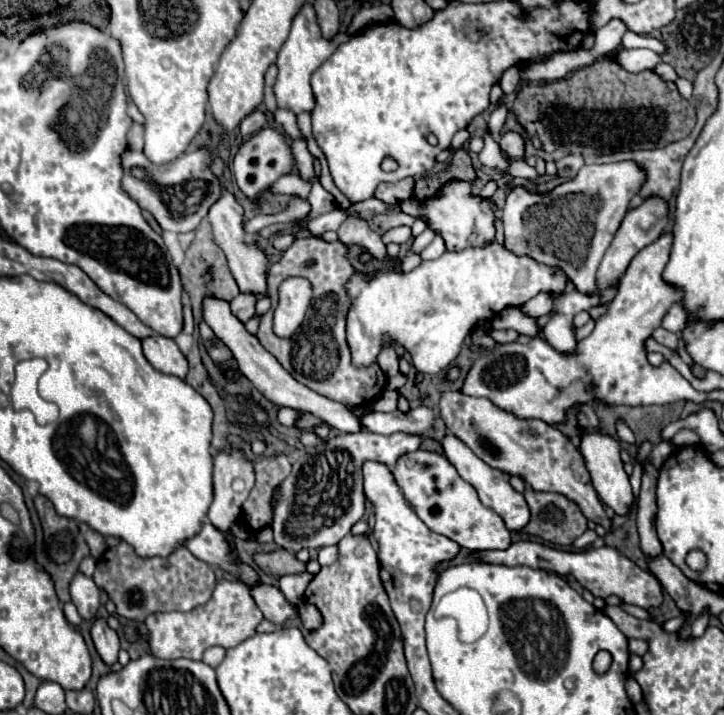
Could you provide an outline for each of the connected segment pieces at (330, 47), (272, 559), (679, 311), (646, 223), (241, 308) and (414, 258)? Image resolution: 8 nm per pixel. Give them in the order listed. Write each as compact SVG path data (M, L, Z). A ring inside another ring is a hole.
M305 3L299 9L299 13L293 17L289 37L283 43L281 51L279 51L279 59L277 59L279 75L277 75L277 81L275 81L277 105L287 107L287 109L291 109L295 113L311 111L315 107L315 99L313 99L313 91L311 91L311 75L321 67L323 61L327 61L333 55L337 45L341 45L343 41L348 41L353 35L355 34L340 32L331 39L325 39L321 35L319 23L317 23L317 13L315 13L313 3Z
M277 549L271 553L255 553L253 561L255 561L257 569L263 571L263 575L271 577L271 579L279 579L289 573L305 571L305 563L297 561L295 555L285 549Z
M675 303L671 309L669 309L669 313L665 315L665 319L663 319L663 329L667 329L667 331L671 331L673 333L681 333L687 324L687 315L685 309L679 305L679 303Z
M657 195L645 199L639 207L627 211L627 215L625 215L625 219L623 219L619 231L615 233L615 239L613 239L611 247L607 249L607 253L605 253L605 257L603 257L603 261L601 261L599 273L597 273L597 283L599 283L599 293L601 293L601 301L603 301L603 303L609 303L609 301L615 297L615 289L611 289L611 287L613 287L613 283L615 283L619 277L623 277L623 273L625 273L629 261L631 261L645 245L653 243L653 241L669 227L669 221L671 221L671 219L669 219L669 203L667 203L663 197L657 197Z
M239 293L233 301L231 301L231 311L235 311L235 315L247 323L249 317L255 315L255 303L257 303L257 295L255 293Z
M407 251L407 255L403 257L403 267L401 267L401 271L403 271L403 273L409 273L409 271L417 269L421 263L423 263L423 259L421 259L419 255L415 255L415 253Z

